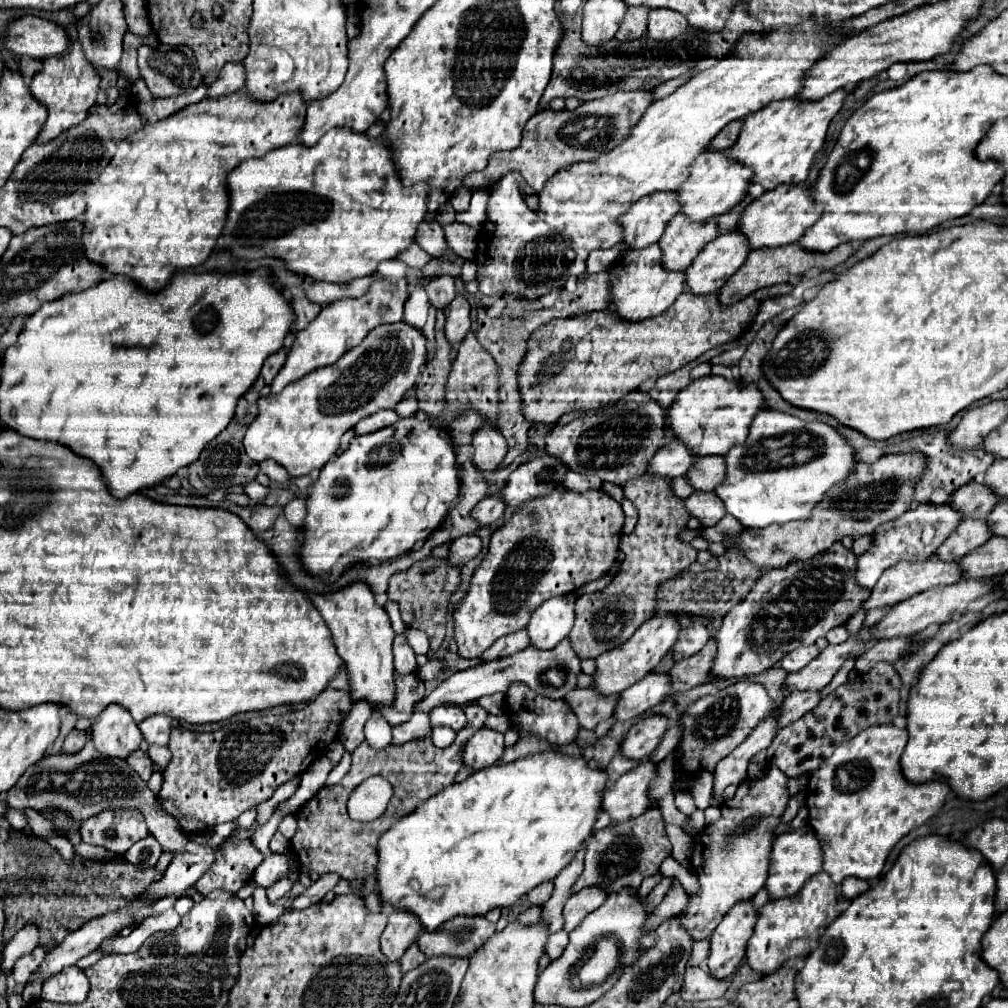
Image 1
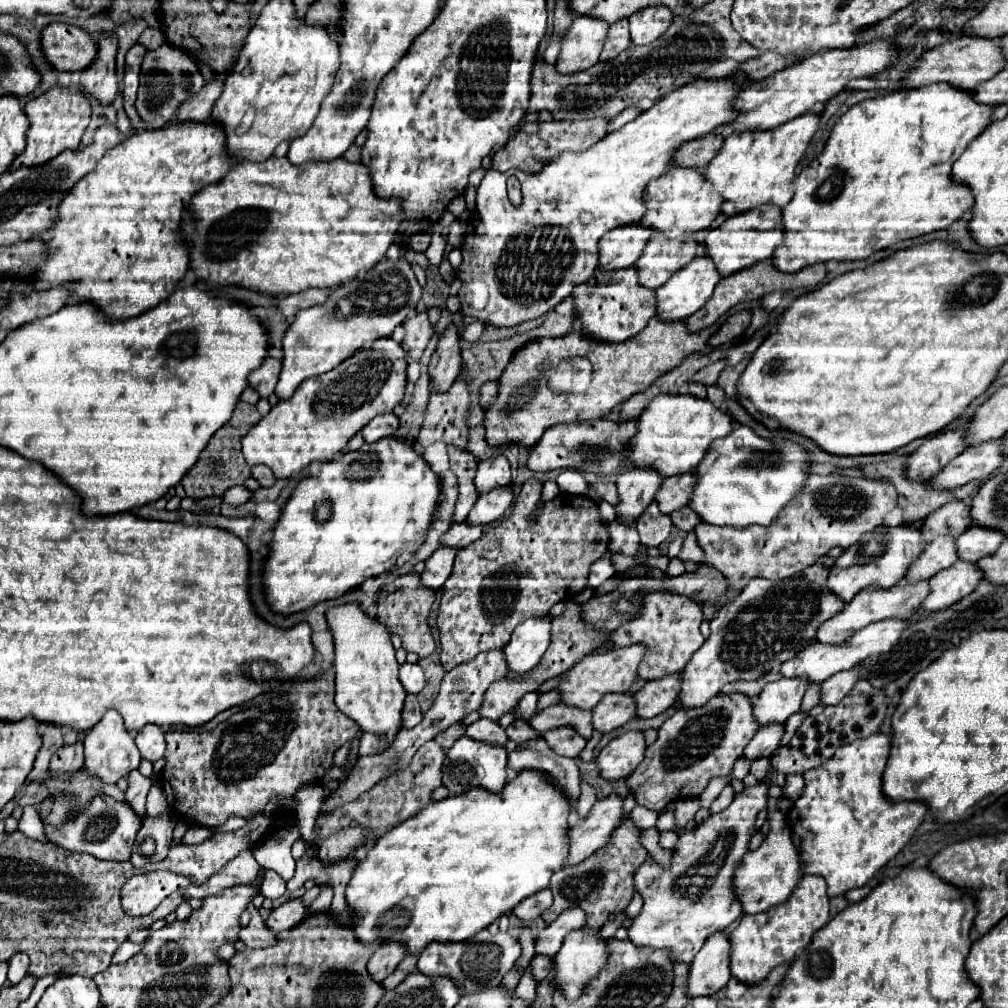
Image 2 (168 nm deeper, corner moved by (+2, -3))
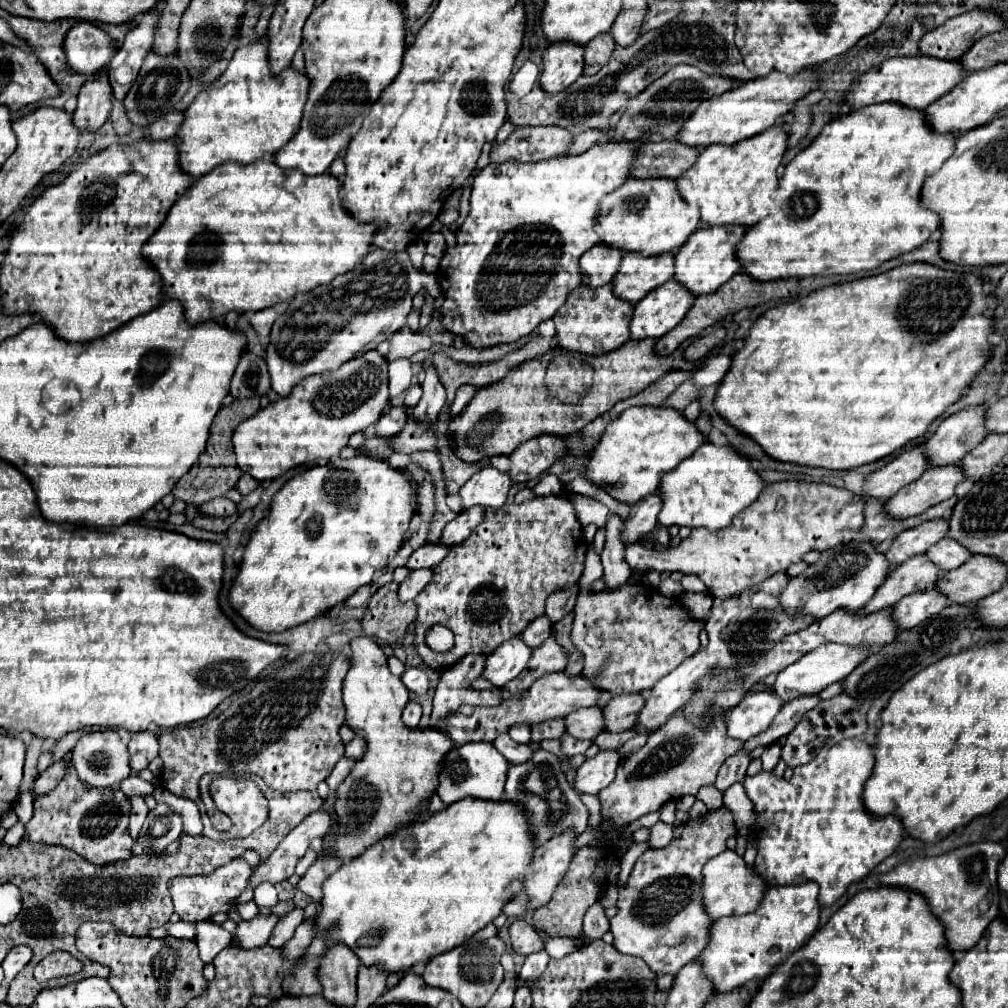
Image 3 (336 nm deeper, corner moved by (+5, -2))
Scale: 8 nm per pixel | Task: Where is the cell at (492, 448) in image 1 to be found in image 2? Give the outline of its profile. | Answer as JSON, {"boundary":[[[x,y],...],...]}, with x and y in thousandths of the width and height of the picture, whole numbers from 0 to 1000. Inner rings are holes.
{"boundary":[[[492,451],[484,457],[476,457],[472,465],[472,485],[474,489],[484,489],[490,483],[498,483],[508,479],[506,473],[506,459],[500,451]]]}

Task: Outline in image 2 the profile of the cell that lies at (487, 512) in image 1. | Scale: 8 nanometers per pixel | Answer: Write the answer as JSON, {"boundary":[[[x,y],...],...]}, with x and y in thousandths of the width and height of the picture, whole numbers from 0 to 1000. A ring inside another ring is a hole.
{"boundary":[[[462,517],[458,519],[450,519],[440,531],[438,531],[438,539],[444,543],[464,543],[466,539],[470,539],[472,535],[476,535],[480,529],[478,521],[466,521]]]}

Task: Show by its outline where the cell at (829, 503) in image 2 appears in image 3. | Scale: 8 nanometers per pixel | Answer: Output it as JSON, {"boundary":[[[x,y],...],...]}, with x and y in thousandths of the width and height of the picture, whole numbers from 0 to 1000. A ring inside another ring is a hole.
{"boundary":[[[771,478],[759,482],[759,488],[743,502],[739,508],[731,510],[731,516],[723,520],[723,524],[717,524],[715,528],[703,528],[699,524],[688,524],[686,532],[678,536],[674,542],[666,542],[662,548],[654,548],[650,544],[640,544],[636,538],[624,540],[620,548],[620,558],[624,560],[626,567],[678,567],[678,569],[691,569],[697,579],[701,581],[701,587],[707,593],[725,593],[731,587],[737,587],[745,581],[751,581],[765,573],[771,567],[781,565],[781,562],[795,558],[795,552],[805,548],[805,546],[822,546],[830,540],[836,538],[838,528],[852,528],[856,522],[856,504],[858,498],[838,486],[838,484],[828,484],[820,480],[803,480],[803,478]]]}

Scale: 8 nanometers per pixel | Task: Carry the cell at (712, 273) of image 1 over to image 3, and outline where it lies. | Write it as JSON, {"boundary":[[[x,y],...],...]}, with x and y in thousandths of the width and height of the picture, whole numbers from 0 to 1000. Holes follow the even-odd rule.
{"boundary":[[[664,278],[656,286],[650,286],[628,306],[624,323],[626,337],[656,335],[678,317],[688,298],[689,296],[670,278]]]}

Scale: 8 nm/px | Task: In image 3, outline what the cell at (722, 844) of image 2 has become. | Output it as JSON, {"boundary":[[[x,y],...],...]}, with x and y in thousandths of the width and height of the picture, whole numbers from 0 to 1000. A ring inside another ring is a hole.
{"boundary":[[[715,802],[678,817],[670,825],[670,831],[666,833],[664,839],[656,843],[640,843],[630,855],[630,861],[622,873],[622,879],[614,883],[614,893],[610,897],[612,907],[604,913],[606,925],[610,929],[608,938],[616,946],[638,950],[652,968],[658,968],[658,966],[670,968],[680,956],[691,952],[691,948],[695,946],[695,940],[699,940],[703,933],[703,915],[705,915],[695,897],[695,863],[701,853],[709,851],[721,841],[719,835],[727,827],[729,827],[727,808],[721,802]]]}

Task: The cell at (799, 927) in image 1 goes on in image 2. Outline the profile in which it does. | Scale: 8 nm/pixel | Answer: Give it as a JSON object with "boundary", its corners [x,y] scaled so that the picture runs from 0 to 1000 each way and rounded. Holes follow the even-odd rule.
{"boundary":[[[798,868],[796,874],[792,876],[792,880],[788,882],[786,890],[776,896],[770,898],[758,906],[750,906],[750,908],[738,908],[736,914],[724,924],[724,934],[726,934],[726,941],[724,941],[724,961],[726,967],[730,967],[736,975],[742,977],[750,977],[754,973],[758,973],[762,969],[762,965],[774,957],[774,955],[782,955],[790,949],[790,943],[800,941],[806,928],[815,922],[821,916],[823,908],[821,908],[821,886],[819,886],[819,874],[813,868]]]}

